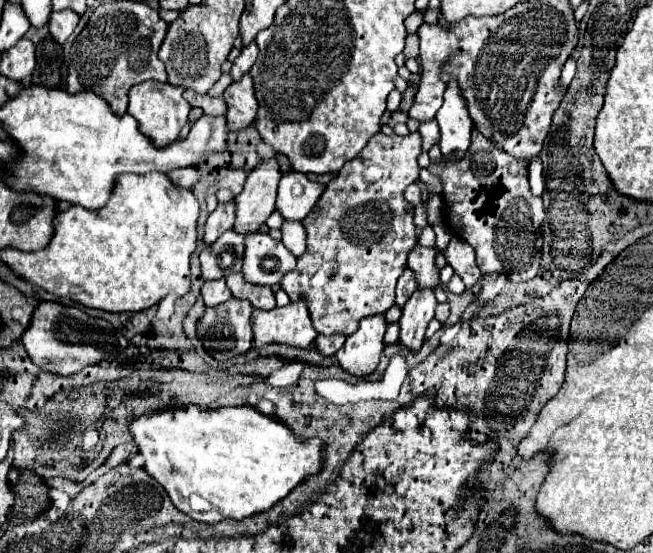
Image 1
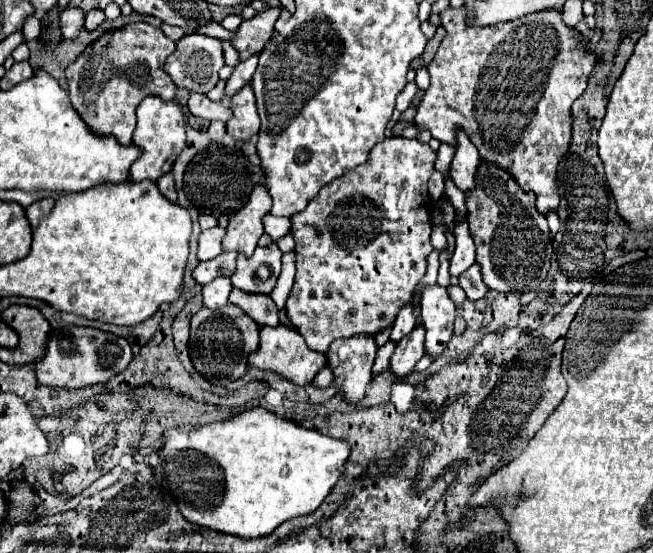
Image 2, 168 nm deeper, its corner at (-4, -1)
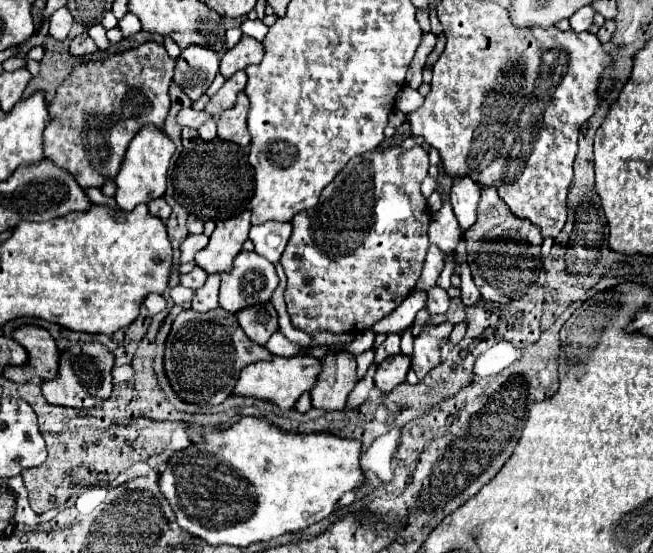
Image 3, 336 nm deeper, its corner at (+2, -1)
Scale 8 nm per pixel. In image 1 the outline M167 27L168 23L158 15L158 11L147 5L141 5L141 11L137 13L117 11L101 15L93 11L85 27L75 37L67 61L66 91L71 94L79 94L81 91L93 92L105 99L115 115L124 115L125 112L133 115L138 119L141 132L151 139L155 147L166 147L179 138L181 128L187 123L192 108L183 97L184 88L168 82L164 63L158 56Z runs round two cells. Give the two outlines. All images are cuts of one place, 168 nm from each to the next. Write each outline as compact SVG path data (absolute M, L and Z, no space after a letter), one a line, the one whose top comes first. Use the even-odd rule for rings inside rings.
M141 5L141 11L137 11L137 13L117 11L117 13L101 15L101 13L93 11L89 21L85 23L85 27L81 29L71 45L67 61L68 73L66 73L65 90L71 94L79 94L81 91L93 92L105 99L115 115L124 115L125 112L128 112L128 92L131 86L150 80L168 82L164 63L158 56L167 27L168 23L158 15L158 11L147 5Z
M142 81L131 86L128 92L128 113L138 119L141 132L144 133L155 147L166 147L179 138L179 133L188 121L192 108L183 97L184 88L173 86L169 82Z

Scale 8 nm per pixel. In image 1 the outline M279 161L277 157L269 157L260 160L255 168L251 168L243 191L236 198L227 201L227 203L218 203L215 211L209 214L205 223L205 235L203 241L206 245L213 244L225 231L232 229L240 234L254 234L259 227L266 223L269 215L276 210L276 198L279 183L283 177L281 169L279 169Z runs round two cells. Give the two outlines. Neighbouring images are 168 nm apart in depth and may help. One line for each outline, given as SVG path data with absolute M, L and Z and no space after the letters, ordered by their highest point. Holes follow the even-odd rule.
M277 157L260 160L251 168L243 191L236 196L236 219L233 230L240 234L254 234L276 210L279 183L283 177Z
M236 198L227 203L218 203L215 211L209 214L205 223L203 241L206 245L213 244L225 231L232 229L236 219Z

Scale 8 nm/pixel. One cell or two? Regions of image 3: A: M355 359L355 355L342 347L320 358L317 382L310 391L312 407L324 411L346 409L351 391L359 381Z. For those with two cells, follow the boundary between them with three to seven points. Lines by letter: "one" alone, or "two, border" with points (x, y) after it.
A: one

